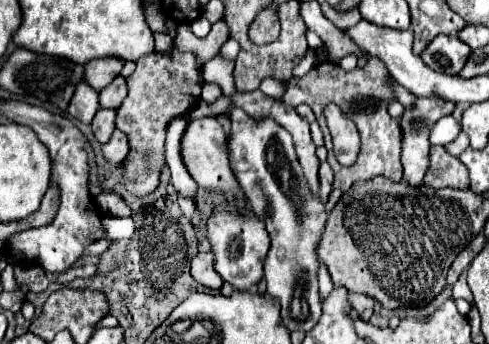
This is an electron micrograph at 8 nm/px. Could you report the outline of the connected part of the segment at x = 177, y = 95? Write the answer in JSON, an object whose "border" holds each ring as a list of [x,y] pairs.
{"border":[[[172,45],[166,53],[150,53],[150,55],[144,55],[142,59],[138,59],[136,61],[136,71],[126,79],[126,85],[128,85],[128,95],[122,101],[122,105],[116,109],[116,121],[114,121],[116,129],[126,133],[128,145],[130,145],[130,151],[124,159],[122,185],[134,197],[142,197],[142,195],[154,193],[160,185],[160,173],[162,173],[162,167],[166,165],[164,141],[166,141],[168,123],[176,117],[186,115],[200,101],[200,91],[202,91],[204,79],[202,79],[202,71],[200,71],[200,65],[196,61],[196,55],[194,53],[184,53],[176,45]]]}

